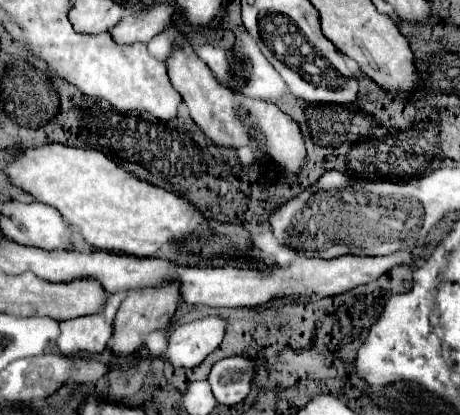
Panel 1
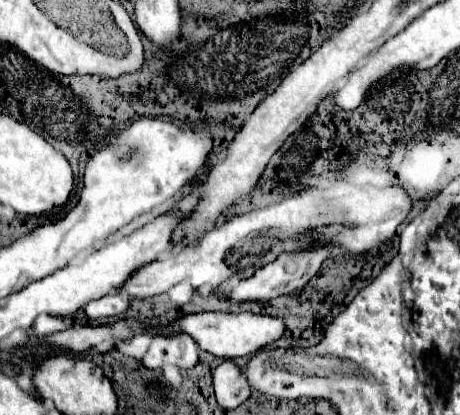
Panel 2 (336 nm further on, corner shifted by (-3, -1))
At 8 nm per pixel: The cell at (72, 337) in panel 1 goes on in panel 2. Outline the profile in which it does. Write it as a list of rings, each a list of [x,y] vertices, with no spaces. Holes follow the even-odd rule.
[[[111,294],[103,296],[99,300],[91,300],[85,306],[85,314],[89,320],[99,320],[99,318],[115,318],[119,316],[125,308],[129,306],[129,298],[123,294]]]

